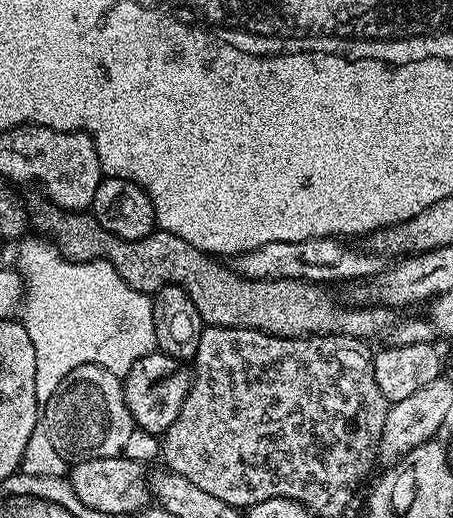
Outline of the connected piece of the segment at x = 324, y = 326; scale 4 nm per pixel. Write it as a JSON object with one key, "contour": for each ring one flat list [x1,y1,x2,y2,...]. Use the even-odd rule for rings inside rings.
{"contour":[[43,203,30,217,30,225,37,234,47,235,55,241,58,249,71,261,109,261,118,275,122,277,135,291,149,295,158,292,167,285,177,285,194,299,194,307,202,315,205,326,234,327,235,329,257,329,270,333,275,337,325,337,331,333,373,339,379,333,387,334,394,324,393,310,387,305,367,303,368,305,347,305,344,301,336,301,329,286,314,281,299,281,298,279,274,279,271,283,266,279,246,279,241,273,235,273,223,260,217,259,211,253,203,253,196,245,186,243,178,235,157,228,146,239,118,239,118,235,110,235,102,223,88,211,69,211,60,209,57,205]]}

